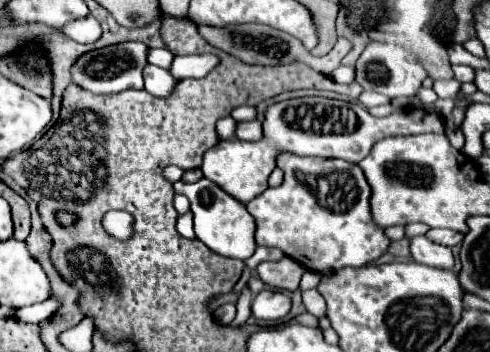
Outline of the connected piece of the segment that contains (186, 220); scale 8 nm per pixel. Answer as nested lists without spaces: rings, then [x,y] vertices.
[[[187,211],[187,213],[178,216],[176,229],[181,236],[187,239],[196,238],[194,232],[193,215],[191,215],[191,211]]]

